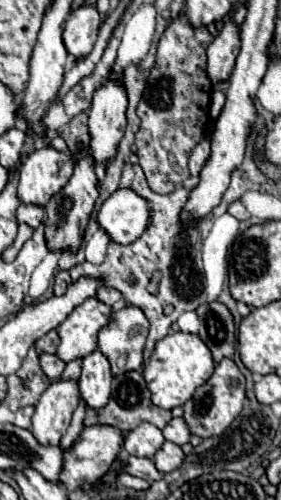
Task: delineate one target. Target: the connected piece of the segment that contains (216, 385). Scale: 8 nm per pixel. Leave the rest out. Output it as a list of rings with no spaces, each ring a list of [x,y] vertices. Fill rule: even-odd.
[[[222,359],[212,377],[208,379],[206,385],[202,385],[196,395],[184,403],[184,419],[192,431],[192,435],[198,437],[214,437],[220,435],[242,411],[244,407],[244,375],[242,371],[236,367],[236,363],[232,359]]]

